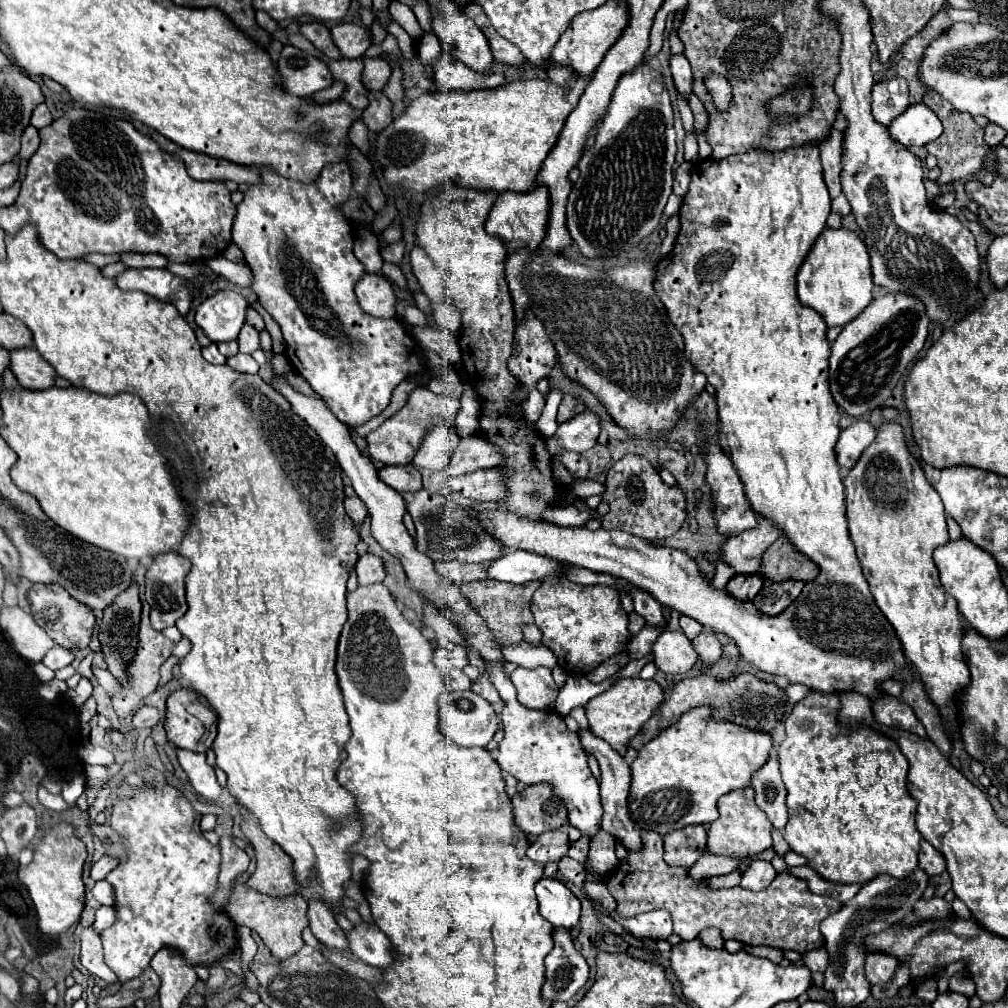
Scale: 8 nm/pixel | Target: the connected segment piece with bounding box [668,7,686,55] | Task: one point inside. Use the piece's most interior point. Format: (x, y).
(676, 46)

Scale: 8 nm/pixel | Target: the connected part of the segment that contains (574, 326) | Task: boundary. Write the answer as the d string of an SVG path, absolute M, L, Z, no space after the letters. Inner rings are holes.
M518 249L506 259L506 279L516 319L522 321L524 311L532 309L532 313L544 323L546 333L556 347L562 373L592 391L604 403L612 421L626 429L632 439L664 439L664 435L676 427L690 401L694 401L706 385L706 375L700 371L696 373L684 357L684 339L676 327L672 327L666 307L652 289L654 265L656 261L636 259L624 267L598 271L548 249ZM636 351L642 351L640 367Z

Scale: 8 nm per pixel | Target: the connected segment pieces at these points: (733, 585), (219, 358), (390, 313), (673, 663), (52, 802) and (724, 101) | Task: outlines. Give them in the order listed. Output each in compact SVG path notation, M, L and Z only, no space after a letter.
M756 573L756 575L734 575L726 589L736 597L736 599L754 599L758 595L758 591L764 585L764 575Z
M210 343L208 347L204 347L204 349L202 349L202 357L204 357L208 363L212 363L212 365L224 365L224 363L226 363L226 357L218 351L216 343Z
M366 273L356 285L356 297L360 307L374 317L396 317L396 295L392 283L384 275Z
M662 631L652 645L652 653L656 667L668 675L686 673L698 661L692 641L680 631Z
M40 787L40 789L38 789L38 799L40 799L40 803L42 803L46 809L50 809L50 811L68 811L68 809L72 807L70 803L66 803L66 801L62 799L62 795L52 795L52 793L48 793L46 787Z
M708 73L705 79L705 85L718 110L724 111L730 107L732 88L724 77L717 73Z

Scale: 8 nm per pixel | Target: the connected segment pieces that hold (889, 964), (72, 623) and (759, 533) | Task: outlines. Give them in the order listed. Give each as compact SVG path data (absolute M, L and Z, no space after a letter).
M872 951L868 953L866 957L866 978L871 985L882 982L888 982L892 979L894 971L898 967L898 959L888 955L888 953L882 953L882 951Z
M34 583L32 589L28 591L28 599L30 599L30 611L36 619L36 623L64 649L78 649L78 647L88 647L92 641L92 631L96 627L96 617L94 613L78 603L76 599L72 599L68 595L68 591L64 591L64 587L60 585L42 585L42 583Z
M760 517L758 525L752 531L744 531L736 537L730 537L722 547L722 555L736 573L756 573L762 563L764 551L780 537L780 529L770 521Z

